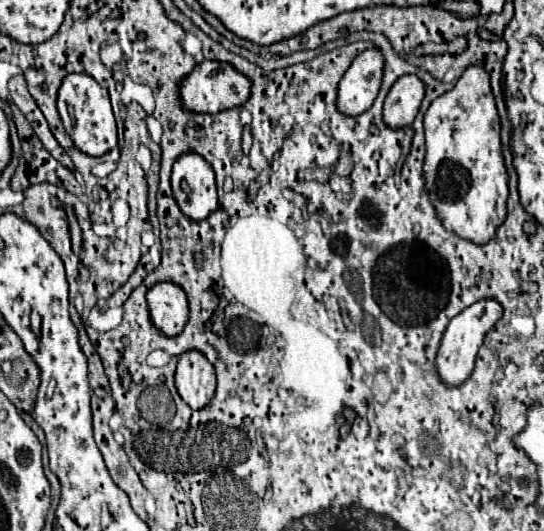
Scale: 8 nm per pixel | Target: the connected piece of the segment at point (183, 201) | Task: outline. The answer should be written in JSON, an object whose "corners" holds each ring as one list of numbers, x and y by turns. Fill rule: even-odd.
{"corners":[[195,153,181,155,175,161,171,187,179,209,189,219,203,221,219,209,215,173,211,165]]}

